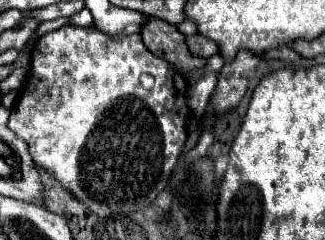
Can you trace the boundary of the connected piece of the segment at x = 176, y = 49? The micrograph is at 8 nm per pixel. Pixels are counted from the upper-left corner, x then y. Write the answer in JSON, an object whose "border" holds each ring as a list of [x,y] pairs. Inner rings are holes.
{"border":[[[151,17],[141,25],[139,33],[143,37],[145,47],[151,53],[167,59],[171,65],[175,65],[183,73],[201,69],[205,65],[205,59],[189,55],[185,37],[179,33],[177,25],[171,25],[159,17]]]}

